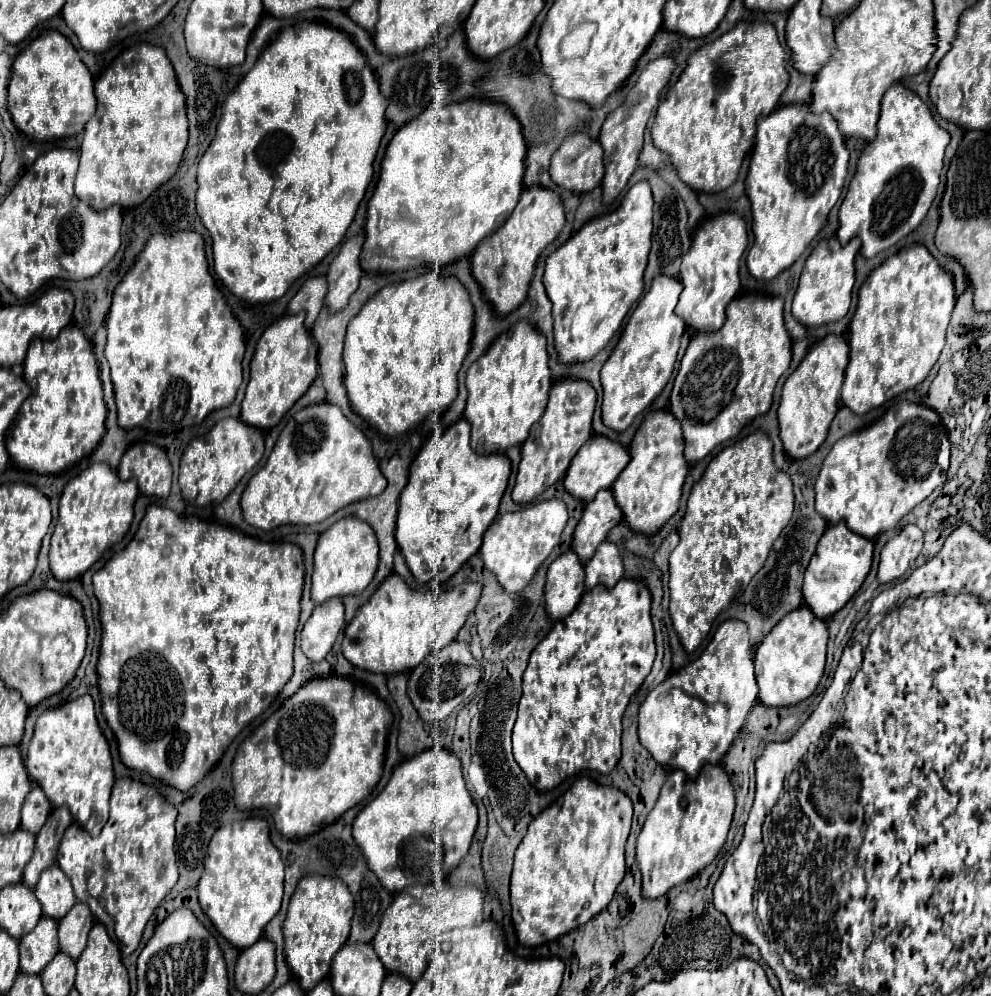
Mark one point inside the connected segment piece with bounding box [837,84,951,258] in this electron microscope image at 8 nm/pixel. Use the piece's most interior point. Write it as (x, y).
(897, 176)

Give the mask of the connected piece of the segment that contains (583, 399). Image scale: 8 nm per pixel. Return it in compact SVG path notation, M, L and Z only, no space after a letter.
M563 378L553 382L553 388L549 390L549 404L545 408L545 416L541 418L541 424L533 428L529 440L525 440L521 450L521 464L513 488L513 500L517 504L531 502L553 482L565 476L571 458L591 436L593 410L595 410L595 390L587 380Z

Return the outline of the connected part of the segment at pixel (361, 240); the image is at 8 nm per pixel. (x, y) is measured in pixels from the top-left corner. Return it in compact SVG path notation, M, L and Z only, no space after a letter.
M365 234L351 236L335 256L335 260L329 266L327 282L329 292L325 296L325 304L331 310L341 310L349 302L349 296L357 290L359 280L363 276L363 270L359 266L359 254L365 244Z

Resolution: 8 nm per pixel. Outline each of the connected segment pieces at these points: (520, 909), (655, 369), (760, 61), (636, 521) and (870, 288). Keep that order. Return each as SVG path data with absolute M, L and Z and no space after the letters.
M583 778L571 786L567 796L561 796L529 824L523 842L515 852L511 874L511 918L523 946L555 940L557 936L583 926L607 908L623 876L623 848L631 828L631 816L633 804L625 792Z
M655 276L649 292L639 300L637 308L629 316L619 342L607 362L601 368L603 386L603 424L611 430L623 432L631 426L637 414L653 404L669 382L679 342L685 332L685 322L675 314L675 304L681 294L681 282L669 276Z
M737 22L729 32L717 40L695 50L687 68L667 92L667 98L659 104L655 122L651 128L653 144L669 154L671 164L677 168L679 178L697 192L721 192L729 188L741 168L745 154L753 148L755 120L757 116L769 114L779 106L779 98L787 88L789 54L777 40L775 26L769 22Z
M669 410L649 412L637 428L629 446L629 464L613 484L613 494L623 510L625 522L643 534L657 532L675 512L681 498L681 488L689 470L683 456L683 430Z
M911 244L899 250L879 268L875 268L867 280L859 290L857 312L849 326L851 360L841 388L841 402L857 414L879 408L883 402L919 386L927 378L929 370L933 368L945 346L945 332L955 306L953 276L935 262L935 258L923 244Z

